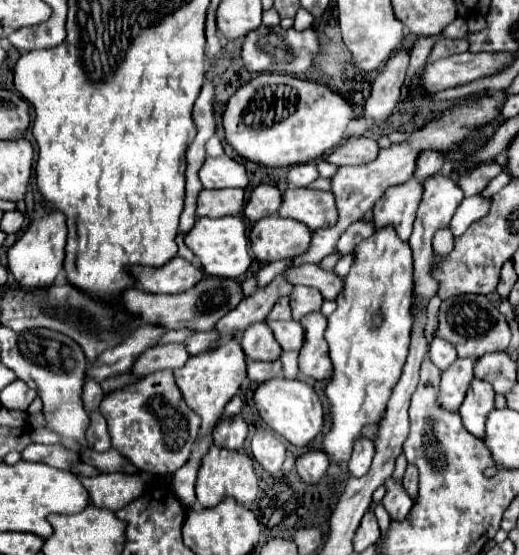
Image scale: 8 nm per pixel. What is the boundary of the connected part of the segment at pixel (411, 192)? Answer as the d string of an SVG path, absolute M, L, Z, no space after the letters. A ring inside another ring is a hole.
M411 177L407 183L387 189L387 193L373 207L373 223L395 225L399 237L407 241L411 237L421 195L423 195L423 185L415 177Z

